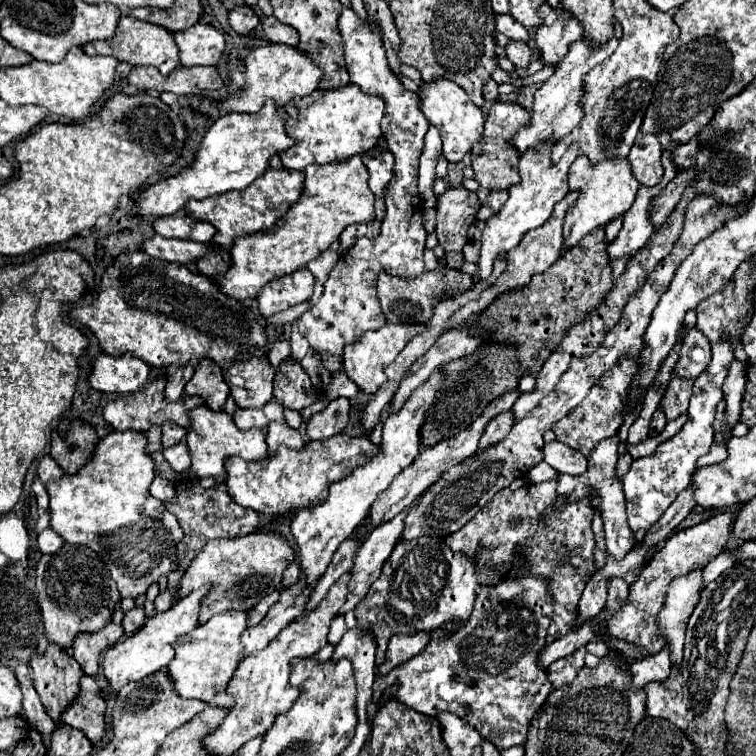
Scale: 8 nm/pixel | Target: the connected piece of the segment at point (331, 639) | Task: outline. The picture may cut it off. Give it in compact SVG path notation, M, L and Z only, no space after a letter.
M336 617L334 621L332 621L332 625L330 625L330 633L328 633L328 643L330 645L336 645L340 639L342 639L342 635L346 633L346 623L344 623L344 617Z

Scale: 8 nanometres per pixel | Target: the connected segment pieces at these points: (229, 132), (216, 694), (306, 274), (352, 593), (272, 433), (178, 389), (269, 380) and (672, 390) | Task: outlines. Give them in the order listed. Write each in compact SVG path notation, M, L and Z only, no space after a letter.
M266 101L258 113L222 115L200 141L194 161L180 173L160 179L142 191L134 201L132 213L138 217L164 217L180 211L188 199L206 199L232 189L246 189L268 169L268 159L280 151L286 151L292 143L294 139L290 139L284 131L284 119L278 117L278 109L270 101Z
M222 613L214 615L208 623L196 627L178 643L174 643L174 659L166 667L166 675L170 677L174 685L174 693L184 699L200 699L208 703L210 707L222 707L230 709L234 705L234 697L226 695L226 683L230 681L230 675L234 675L234 667L238 667L242 659L242 643L240 635L248 627L248 613Z
M298 269L294 273L272 279L258 295L258 309L264 317L270 317L278 311L308 301L312 297L312 291L314 291L312 273L308 269Z
M406 511L398 513L392 521L376 527L360 545L360 549L354 555L354 565L350 569L350 583L348 583L348 599L342 605L342 611L338 615L344 615L352 611L358 601L368 593L374 579L378 579L380 569L390 557L392 547L398 543L402 535L402 519L406 517Z
M270 423L268 433L266 433L266 443L268 443L268 447L270 447L272 453L274 453L280 445L288 445L288 447L292 447L292 449L296 449L296 451L304 447L304 441L302 441L302 437L300 437L300 431L288 427L286 423Z
M182 365L182 367L178 367L178 371L176 371L172 377L168 377L166 397L168 397L170 401L178 401L178 399L182 397L184 385L190 381L192 373L194 373L194 367L192 367L192 365Z
M262 355L262 359L252 357L248 361L242 361L236 371L228 373L228 377L240 375L244 379L244 387L228 383L230 393L236 399L236 405L238 407L264 407L264 403L270 401L272 397L274 371L276 369L270 365L268 357Z
M672 375L670 385L660 401L666 419L676 419L680 413L688 409L688 401L692 397L692 379L678 379Z

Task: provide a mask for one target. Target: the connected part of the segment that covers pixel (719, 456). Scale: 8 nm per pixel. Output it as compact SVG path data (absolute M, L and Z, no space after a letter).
M714 441L714 445L710 447L710 451L708 451L708 455L704 455L704 457L700 457L698 459L698 465L696 465L696 469L702 469L702 467L708 467L708 465L714 465L714 463L720 463L720 461L724 461L726 459L726 445L724 443L716 443Z

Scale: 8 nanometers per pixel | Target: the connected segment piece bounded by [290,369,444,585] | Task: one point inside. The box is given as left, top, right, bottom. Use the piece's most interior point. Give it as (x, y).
(318, 531)

